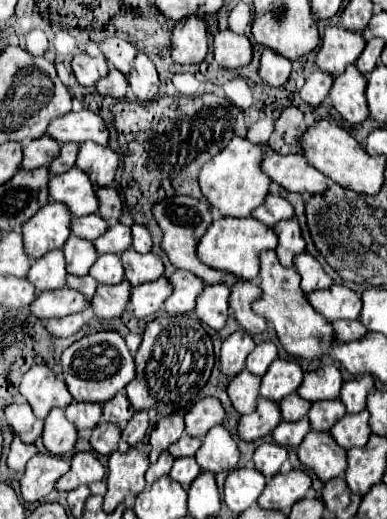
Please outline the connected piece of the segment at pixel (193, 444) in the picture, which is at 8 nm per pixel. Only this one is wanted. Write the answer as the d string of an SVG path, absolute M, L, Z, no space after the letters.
M183 434L179 442L175 442L173 446L169 446L169 454L173 454L173 458L195 456L195 452L199 450L199 446L201 446L199 438L191 438L189 434Z

